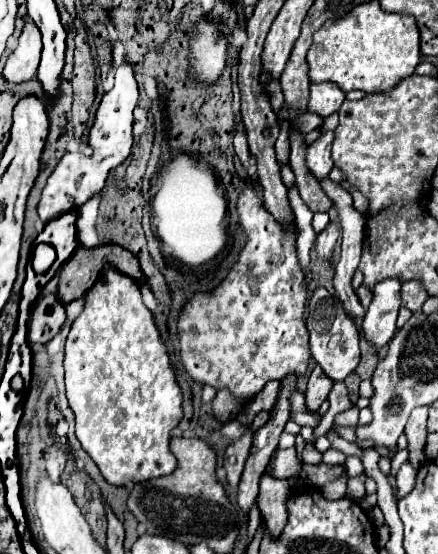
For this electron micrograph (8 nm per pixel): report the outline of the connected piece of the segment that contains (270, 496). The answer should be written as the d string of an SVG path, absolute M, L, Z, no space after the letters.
M264 475L260 479L260 493L258 493L258 507L264 515L264 521L268 523L268 531L284 531L284 523L288 521L288 511L284 507L284 499L288 499L288 481L274 479L270 475Z

